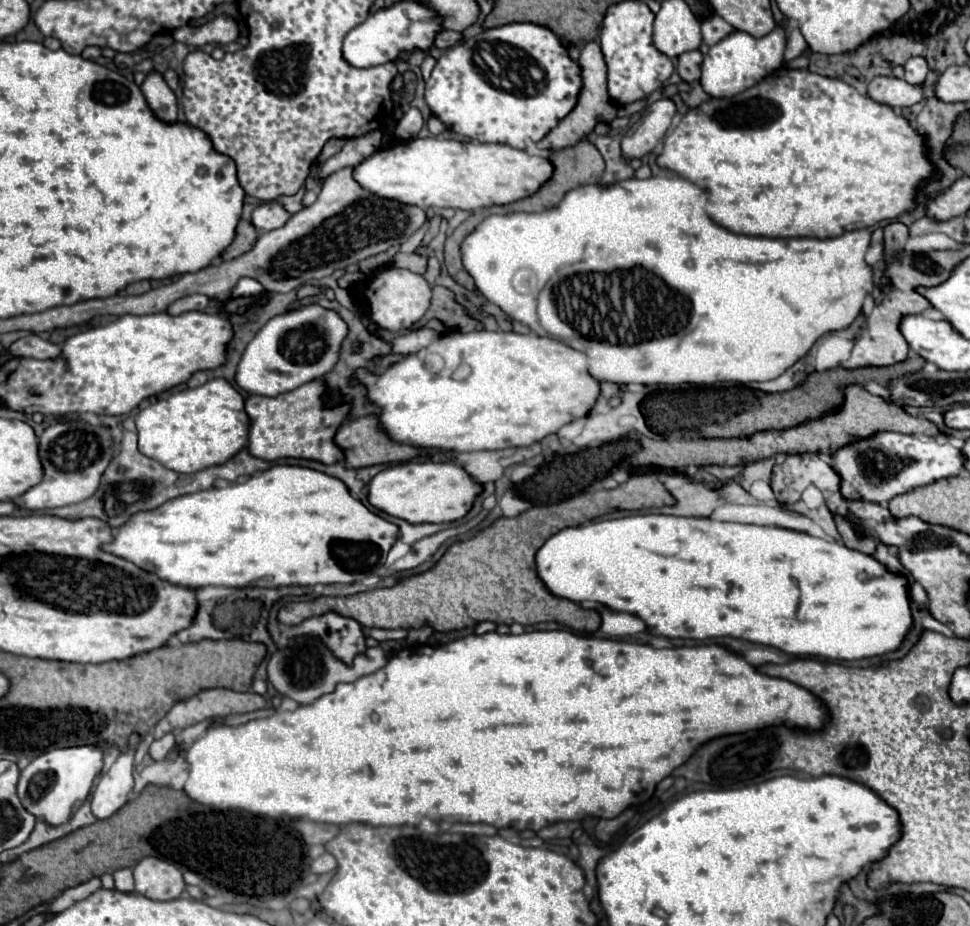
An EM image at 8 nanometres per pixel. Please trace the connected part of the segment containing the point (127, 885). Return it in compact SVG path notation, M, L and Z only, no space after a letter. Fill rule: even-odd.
M130 868L116 870L114 872L114 880L116 880L116 890L134 892L134 878L132 878L132 870Z

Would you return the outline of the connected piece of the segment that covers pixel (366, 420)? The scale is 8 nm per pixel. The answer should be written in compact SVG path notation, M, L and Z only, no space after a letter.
M362 416L350 422L344 422L340 426L340 430L334 436L336 446L344 452L344 466L346 468L364 468L364 466L374 466L374 464L398 464L398 462L406 462L412 460L418 454L424 454L424 450L414 448L410 444L398 444L392 442L378 426L376 416Z

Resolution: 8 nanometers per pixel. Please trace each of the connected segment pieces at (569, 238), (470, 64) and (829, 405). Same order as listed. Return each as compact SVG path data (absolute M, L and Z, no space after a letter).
M650 176L650 178L646 178L646 180L630 178L630 180L618 180L618 182L608 184L608 186L604 186L604 184L584 184L584 186L580 186L580 188L570 190L556 206L546 208L546 210L542 210L542 212L538 212L538 214L534 214L534 212L514 212L514 214L506 214L506 216L492 214L492 216L488 216L488 218L484 218L484 220L482 220L482 222L462 240L462 244L460 244L462 266L464 266L464 270L472 276L476 290L478 290L488 302L496 304L510 320L516 320L516 322L526 324L534 334L538 334L538 322L540 322L540 326L544 326L544 328L550 332L550 336L554 336L554 338L558 338L558 340L570 342L572 348L576 348L576 350L580 350L580 352L584 352L584 354L588 356L588 364L590 364L588 372L590 372L592 378L596 378L598 382L614 382L614 384L620 384L620 386L622 386L622 384L632 384L632 382L634 382L634 384L691 384L693 386L714 386L721 383L733 382L747 385L750 382L774 380L774 378L778 378L784 370L788 370L794 362L798 362L798 360L812 348L812 344L814 344L822 334L832 332L832 330L842 330L842 328L846 328L846 326L862 312L864 298L866 298L866 294L870 294L872 288L874 288L874 272L872 272L872 268L864 262L864 254L866 254L866 250L868 250L868 246L870 246L870 232L868 232L868 230L850 230L850 232L844 232L844 234L840 234L840 236L836 236L836 238L824 238L824 240L820 240L820 238L762 238L762 236L744 236L744 234L728 232L728 230L724 230L722 226L714 224L714 222L708 218L708 214L706 214L706 206L708 206L706 192L700 190L698 186L692 186L692 182L688 182L688 180L680 178L680 176Z
M524 22L484 30L478 36L448 48L438 58L432 76L426 82L426 104L448 130L460 136L524 150L528 140L542 140L574 108L580 88L580 68L568 58L566 48L552 34L552 30Z
M910 352L910 356L904 362L892 364L892 366L864 366L864 368L856 368L856 370L846 370L842 366L826 370L826 372L812 372L800 386L786 390L786 392L778 392L778 394L766 394L760 392L760 430L784 430L784 428L792 428L802 424L804 420L810 418L818 418L824 412L832 412L834 406L840 404L842 400L842 390L848 384L862 384L868 380L874 380L878 384L888 384L894 378L900 378L908 372L918 372L922 366L926 364L924 358L920 358L918 354Z

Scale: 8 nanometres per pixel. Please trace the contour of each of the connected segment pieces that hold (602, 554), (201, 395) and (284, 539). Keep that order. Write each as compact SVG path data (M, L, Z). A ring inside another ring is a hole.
M638 514L638 516L624 516L616 520L602 520L602 522L586 522L580 526L570 526L554 536L550 536L540 550L536 552L536 572L538 578L548 586L556 598L566 598L576 604L584 600L600 602L616 612L634 614L644 620L650 634L666 636L666 638L690 638L690 640L706 640L706 638L742 638L754 644L764 644L778 648L792 656L820 656L820 658L847 662L880 656L886 652L896 650L908 630L912 628L910 606L908 606L908 588L906 578L898 574L890 574L876 558L850 550L836 540L822 540L808 534L792 532L778 526L754 526L754 524L736 524L736 522L714 522L710 518L682 518L682 516L664 516L664 514Z
M214 378L198 388L186 388L176 394L170 394L168 398L160 398L150 406L142 408L136 414L134 422L138 430L138 450L148 458L158 460L162 466L184 474L204 470L214 464L224 464L226 460L230 460L240 448L246 446L250 426L248 416L244 414L244 398L224 378Z
M272 466L264 470L262 474L254 474L246 478L244 482L232 482L226 488L208 488L200 490L194 494L184 494L180 498L172 498L158 506L156 510L140 510L140 514L132 514L124 526L114 530L114 538L110 544L104 544L102 550L108 554L122 556L124 560L130 560L142 570L154 572L160 580L172 582L176 586L184 588L204 588L204 586L232 586L232 588L246 588L246 586L256 586L256 588L280 588L280 586L316 586L316 584L350 584L350 582L360 582L364 574L376 572L392 548L392 544L398 540L398 528L378 514L370 512L360 500L352 498L344 482L338 478L326 476L322 472L310 470L310 468L300 468L300 466Z

